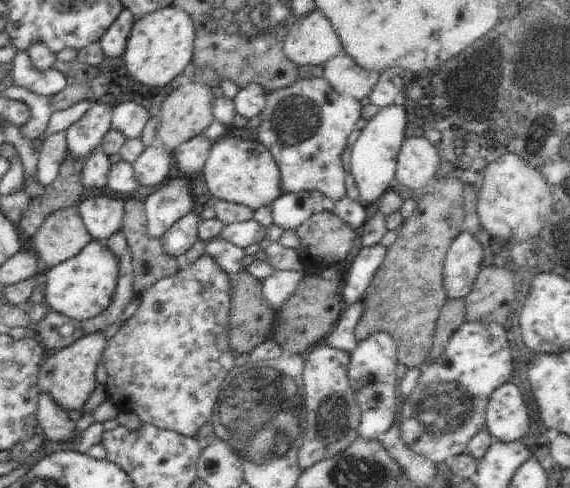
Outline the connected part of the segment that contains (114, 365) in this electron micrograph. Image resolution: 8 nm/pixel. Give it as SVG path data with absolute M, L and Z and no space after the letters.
M204 254L190 266L181 264L174 276L158 280L156 284L150 286L142 294L138 310L134 312L134 315L129 320L124 322L120 330L116 332L116 335L107 342L106 349L102 354L102 360L108 372L108 382L106 384L107 399L112 400L119 411L129 411L138 414L140 422L143 422L143 424L150 424L163 430L175 431L188 437L194 437L204 424L212 420L222 382L228 377L232 368L235 367L236 354L230 351L228 345L229 311L232 306L229 294L231 284L230 275L224 272L220 266L216 266L210 256Z

